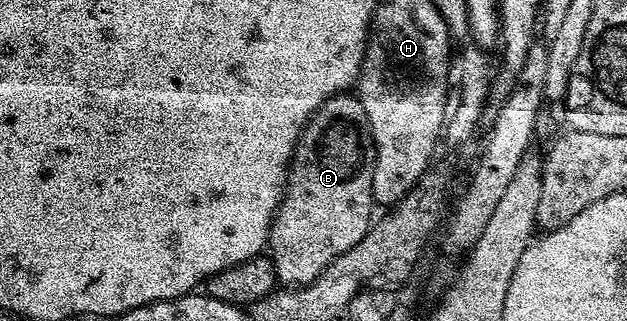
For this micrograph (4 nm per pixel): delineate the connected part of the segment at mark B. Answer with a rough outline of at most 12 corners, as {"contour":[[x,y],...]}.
{"contour":[[354,93],[303,126],[269,257],[316,282],[373,225],[375,142]]}

